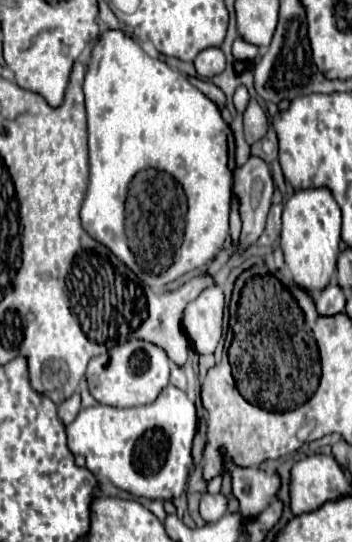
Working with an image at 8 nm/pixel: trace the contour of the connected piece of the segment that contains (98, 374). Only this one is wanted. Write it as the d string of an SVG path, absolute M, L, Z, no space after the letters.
M131 339L123 345L109 349L103 355L97 355L87 365L87 383L91 395L111 407L135 407L153 403L159 391L169 383L169 359L167 353L147 341Z

